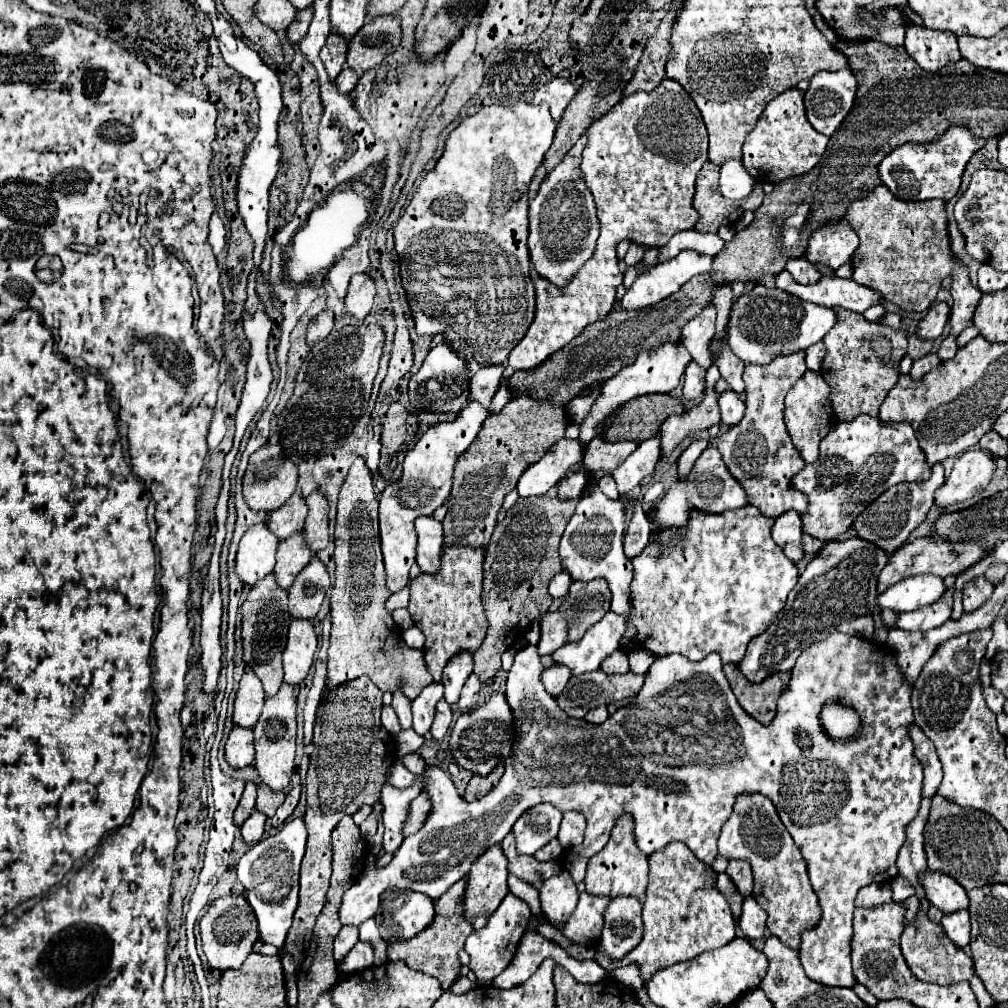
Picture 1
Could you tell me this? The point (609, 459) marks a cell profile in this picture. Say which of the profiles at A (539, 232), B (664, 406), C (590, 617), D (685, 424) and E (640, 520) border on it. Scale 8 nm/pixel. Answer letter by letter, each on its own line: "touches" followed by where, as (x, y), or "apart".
A: apart
B: touches (619, 441)
C: apart
D: apart
E: apart

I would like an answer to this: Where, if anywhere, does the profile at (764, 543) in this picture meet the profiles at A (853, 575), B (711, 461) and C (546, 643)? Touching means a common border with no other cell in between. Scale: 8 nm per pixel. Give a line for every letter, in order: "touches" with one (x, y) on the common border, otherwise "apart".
A: touches (773, 619)
B: touches (701, 511)
C: touches (557, 648)

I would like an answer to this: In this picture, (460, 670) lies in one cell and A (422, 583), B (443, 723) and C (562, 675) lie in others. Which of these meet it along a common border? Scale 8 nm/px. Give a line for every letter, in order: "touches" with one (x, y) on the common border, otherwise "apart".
A: touches (452, 659)
B: touches (448, 703)
C: apart

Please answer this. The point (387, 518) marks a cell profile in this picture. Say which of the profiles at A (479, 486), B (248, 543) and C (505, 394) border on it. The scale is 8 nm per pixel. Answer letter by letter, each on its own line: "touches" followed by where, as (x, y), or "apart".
A: touches (461, 453)
B: apart
C: touches (492, 398)

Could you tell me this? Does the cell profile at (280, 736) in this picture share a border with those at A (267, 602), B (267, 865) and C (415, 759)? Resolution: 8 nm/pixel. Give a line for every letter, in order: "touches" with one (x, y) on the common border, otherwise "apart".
A: touches (277, 691)
B: apart
C: apart

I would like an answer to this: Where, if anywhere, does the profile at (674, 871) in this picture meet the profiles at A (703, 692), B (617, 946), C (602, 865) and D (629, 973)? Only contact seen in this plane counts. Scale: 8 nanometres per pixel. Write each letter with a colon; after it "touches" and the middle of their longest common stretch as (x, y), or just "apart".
A: touches (687, 847)
B: touches (634, 947)
C: touches (648, 878)
D: touches (631, 963)

